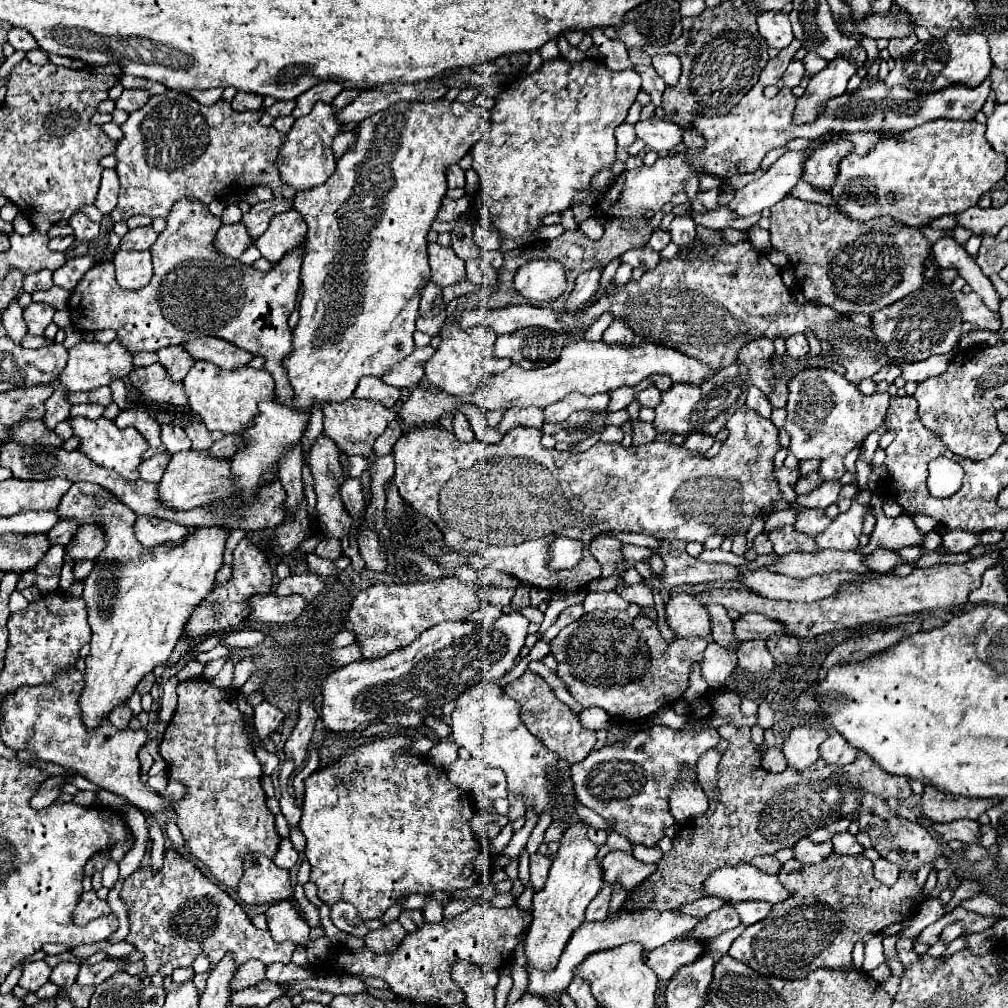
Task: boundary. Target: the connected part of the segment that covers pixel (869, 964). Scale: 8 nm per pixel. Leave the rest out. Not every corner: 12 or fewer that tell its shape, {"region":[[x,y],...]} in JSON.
{"region":[[882,935],[866,941],[862,971],[870,973],[886,959],[882,955]]}

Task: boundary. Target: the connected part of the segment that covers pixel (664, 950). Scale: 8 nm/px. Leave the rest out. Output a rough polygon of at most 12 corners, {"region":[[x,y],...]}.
{"region":[[672,941],[642,957],[662,983],[704,951],[698,941]]}

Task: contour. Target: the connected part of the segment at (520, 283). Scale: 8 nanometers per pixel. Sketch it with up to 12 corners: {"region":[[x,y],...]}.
{"region":[[558,261],[542,273],[516,273],[514,289],[534,301],[556,301],[566,291]]}

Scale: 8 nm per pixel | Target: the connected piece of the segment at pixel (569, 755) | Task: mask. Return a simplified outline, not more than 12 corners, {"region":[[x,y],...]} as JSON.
{"region":[[527,670],[504,687],[520,719],[570,765],[594,749],[596,733]]}

